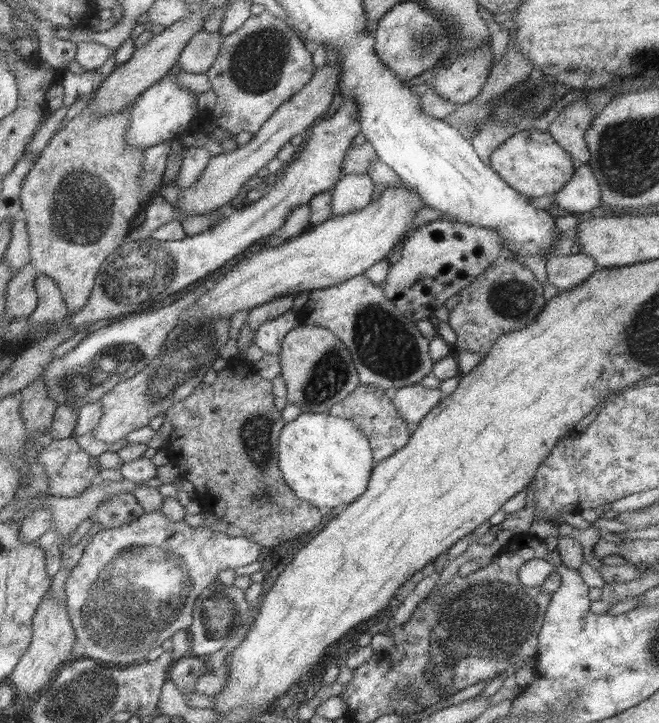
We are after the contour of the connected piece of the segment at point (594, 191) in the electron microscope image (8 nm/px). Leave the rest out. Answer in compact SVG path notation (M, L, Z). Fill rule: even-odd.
M588 163L575 168L569 181L554 194L554 201L568 213L590 212L601 202L599 184Z

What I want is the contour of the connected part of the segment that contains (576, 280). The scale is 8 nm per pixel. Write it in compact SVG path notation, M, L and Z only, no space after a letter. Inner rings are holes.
M583 253L551 255L546 260L547 283L560 292L575 288L597 270L593 258Z

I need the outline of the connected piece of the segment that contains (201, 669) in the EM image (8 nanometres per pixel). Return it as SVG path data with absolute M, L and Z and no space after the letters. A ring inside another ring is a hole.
M187 653L171 662L167 678L171 680L171 683L175 685L181 694L192 693L197 679L202 674L210 672L205 662L206 658Z

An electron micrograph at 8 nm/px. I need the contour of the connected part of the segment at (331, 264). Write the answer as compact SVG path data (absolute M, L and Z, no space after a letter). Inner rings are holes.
M391 186L385 188L379 198L371 200L366 208L344 216L331 216L325 223L311 226L308 230L303 230L301 234L281 243L274 248L265 248L262 252L253 254L250 258L233 265L231 269L217 282L215 282L206 292L203 292L185 311L179 315L179 321L195 320L201 316L213 316L217 320L230 318L239 312L255 308L259 304L265 304L273 298L288 295L296 295L302 291L315 291L323 288L333 287L341 284L345 280L350 280L353 276L361 275L371 265L375 265L379 260L386 259L387 253L403 238L404 232L409 233L409 225L415 213L423 208L423 200L413 188L406 186Z

